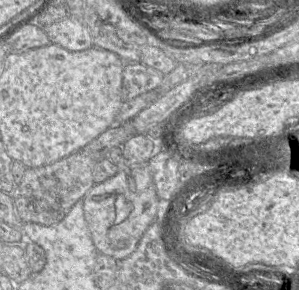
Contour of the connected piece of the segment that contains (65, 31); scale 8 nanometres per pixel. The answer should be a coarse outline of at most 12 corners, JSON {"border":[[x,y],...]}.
{"border":[[79,17],[43,28],[51,43],[69,51],[93,46]]}

